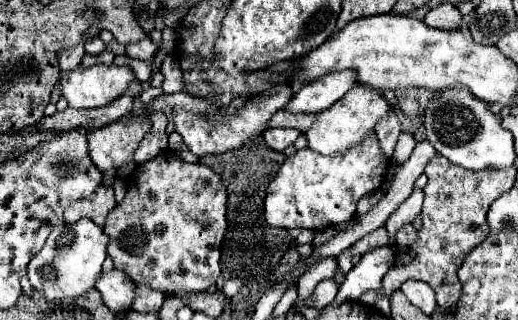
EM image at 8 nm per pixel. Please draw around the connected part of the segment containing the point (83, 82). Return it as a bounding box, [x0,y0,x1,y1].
[57,66,135,108]

